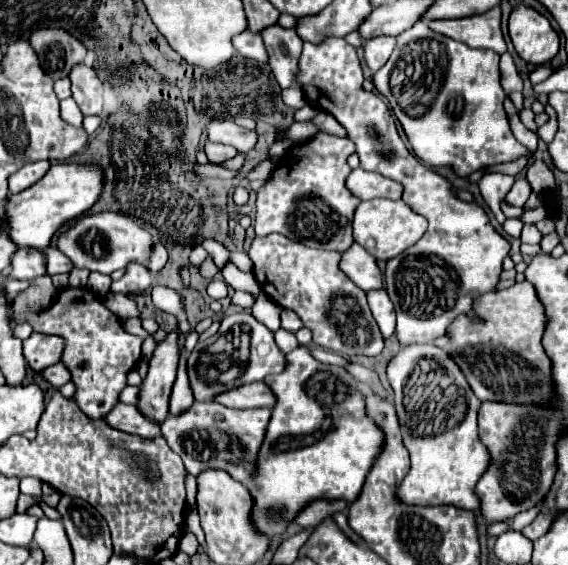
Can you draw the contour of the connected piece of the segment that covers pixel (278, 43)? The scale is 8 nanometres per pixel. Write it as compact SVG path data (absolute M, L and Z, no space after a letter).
M279 24L265 28L261 32L261 38L265 42L265 50L269 56L269 66L279 82L281 88L295 86L295 72L297 72L297 60L301 54L303 40L297 36L297 32L285 30Z

